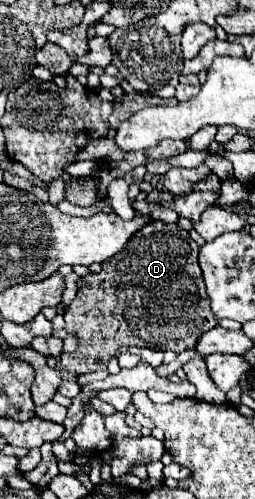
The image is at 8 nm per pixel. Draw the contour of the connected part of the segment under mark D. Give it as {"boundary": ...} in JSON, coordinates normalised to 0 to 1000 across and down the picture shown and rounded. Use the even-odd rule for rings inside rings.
{"boundary":[[[612,441],[557,453],[486,501],[400,529],[400,545],[306,557],[306,589],[251,621],[259,661],[306,677],[306,697],[290,717],[235,717],[243,737],[282,749],[416,741],[424,721],[486,693],[682,705],[761,697],[776,677],[855,649],[808,593],[776,505],[729,461]]]}

